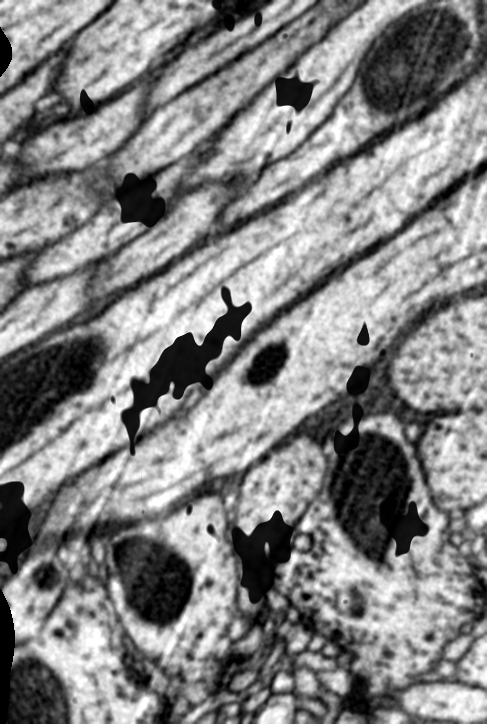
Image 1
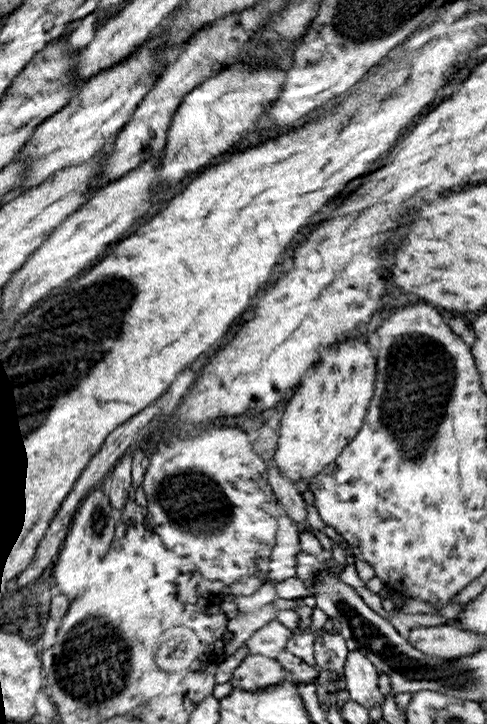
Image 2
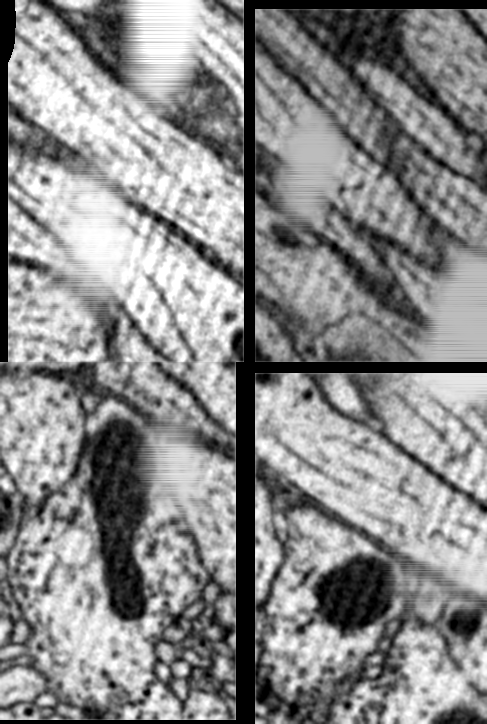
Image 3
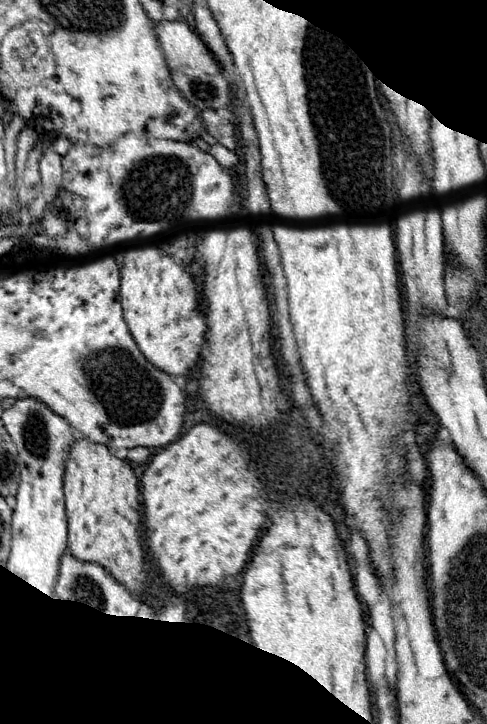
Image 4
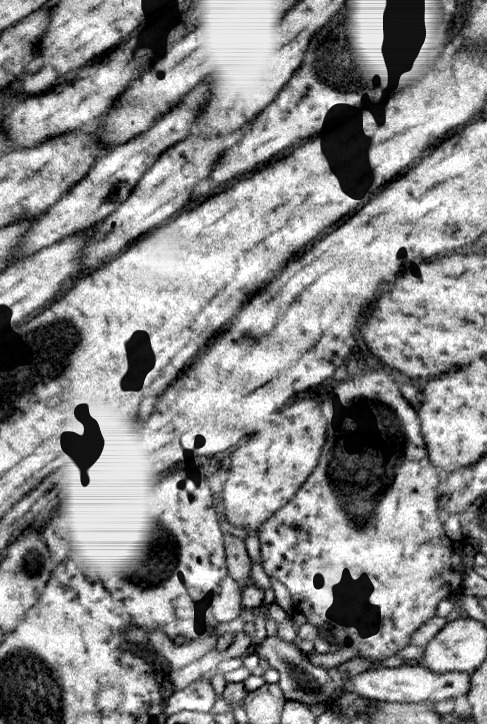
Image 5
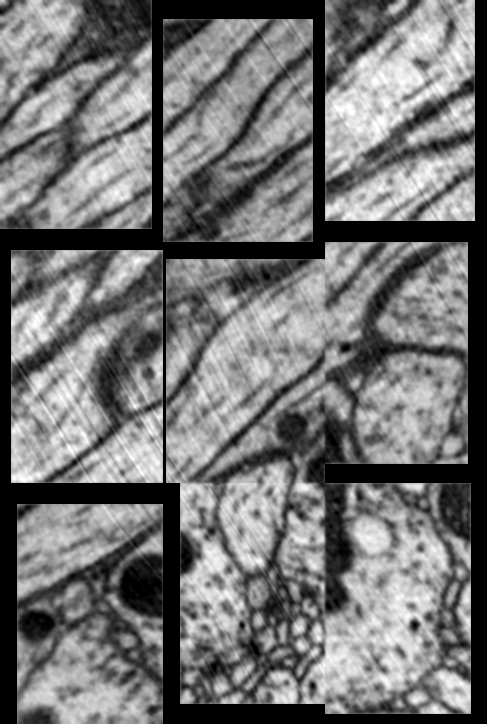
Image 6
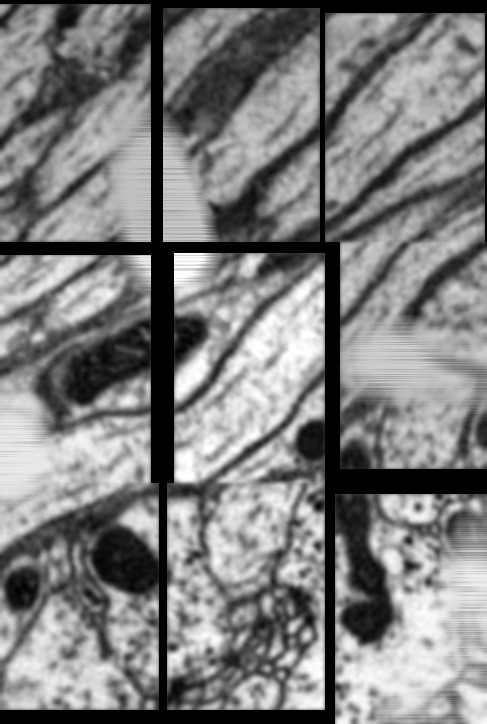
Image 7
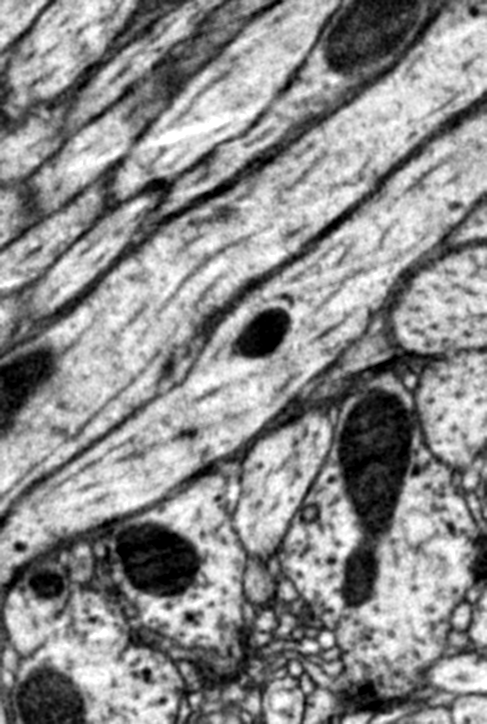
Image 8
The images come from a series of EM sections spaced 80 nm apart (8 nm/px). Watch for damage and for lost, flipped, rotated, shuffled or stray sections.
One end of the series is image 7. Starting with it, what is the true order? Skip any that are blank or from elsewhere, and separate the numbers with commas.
7, 6, 3, 8, 1, 5, 2, 4

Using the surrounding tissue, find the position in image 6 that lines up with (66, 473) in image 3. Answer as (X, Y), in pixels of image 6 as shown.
(378, 449)

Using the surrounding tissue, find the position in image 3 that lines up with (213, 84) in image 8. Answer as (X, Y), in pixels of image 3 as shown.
(286, 95)

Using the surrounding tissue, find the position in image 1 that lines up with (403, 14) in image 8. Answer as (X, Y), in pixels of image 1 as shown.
(441, 51)

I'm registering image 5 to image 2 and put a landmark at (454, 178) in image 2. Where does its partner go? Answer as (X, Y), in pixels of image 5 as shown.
(418, 246)

